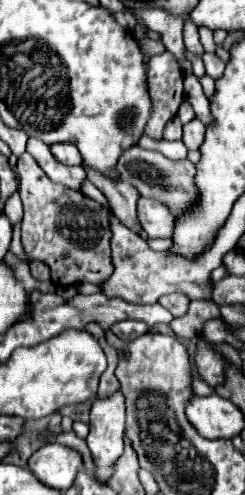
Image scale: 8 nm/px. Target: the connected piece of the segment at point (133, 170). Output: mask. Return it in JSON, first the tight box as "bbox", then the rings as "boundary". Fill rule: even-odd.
{"bbox":[116,146,198,216],"boundary":[[[134,146],[134,148],[128,148],[126,152],[122,152],[122,156],[120,156],[118,164],[116,164],[116,172],[118,172],[120,180],[130,182],[134,188],[138,188],[140,196],[156,198],[156,200],[168,204],[174,216],[186,212],[192,206],[194,198],[198,196],[196,186],[194,186],[196,168],[194,168],[194,164],[190,160],[172,162],[166,156],[162,156],[160,152],[144,150],[140,146]]]}

